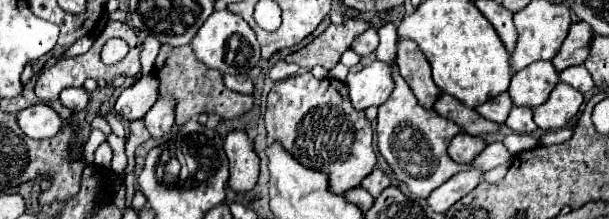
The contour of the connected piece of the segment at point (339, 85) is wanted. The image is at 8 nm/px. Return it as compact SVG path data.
M302 72L298 76L290 76L286 80L274 82L268 94L266 130L268 130L268 144L280 140L280 144L300 164L314 170L328 172L334 194L344 194L346 190L356 188L376 166L376 154L372 148L372 126L366 120L362 110L352 110L352 104L348 102L348 86L334 78L316 80L310 72Z

